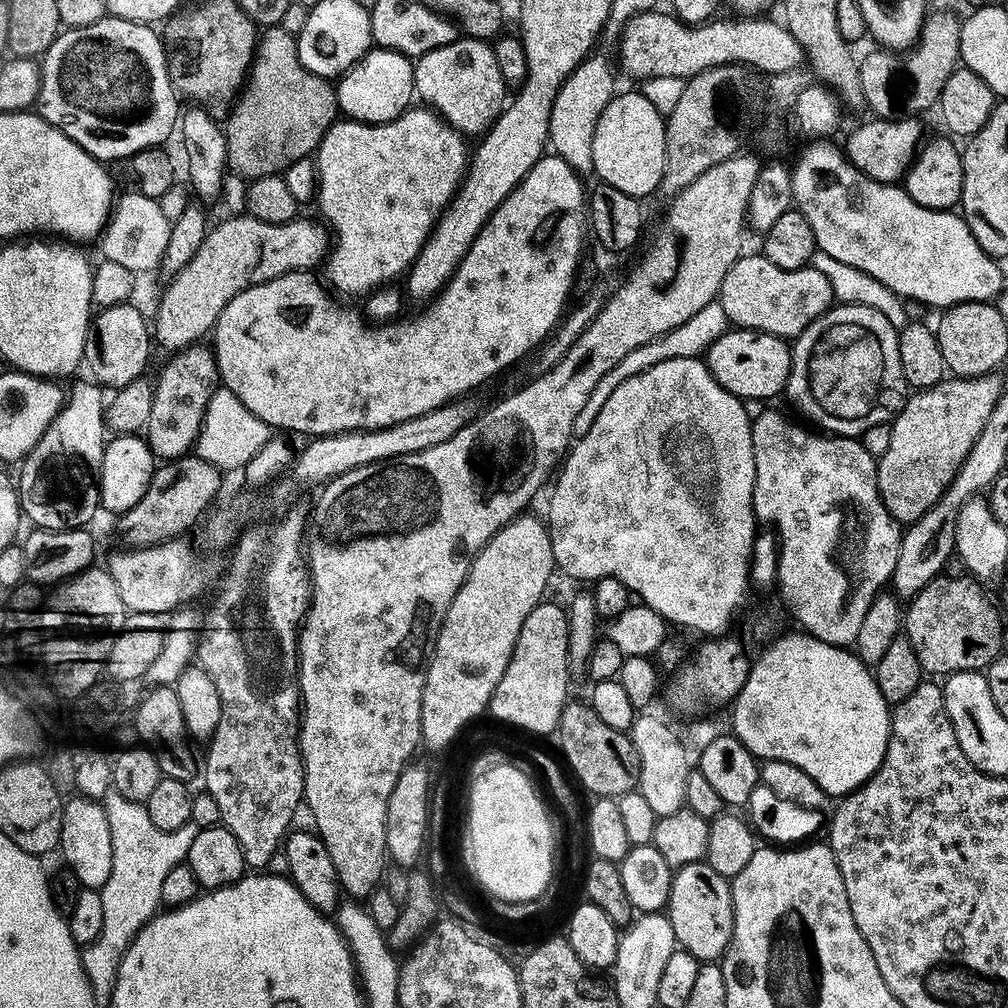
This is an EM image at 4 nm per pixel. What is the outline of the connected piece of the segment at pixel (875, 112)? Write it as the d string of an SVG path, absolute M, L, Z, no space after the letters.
M936 12L925 19L920 39L911 50L876 50L859 57L864 103L872 107L871 115L882 120L916 118L927 108L935 109L940 102L946 78L961 63L961 17L952 12Z

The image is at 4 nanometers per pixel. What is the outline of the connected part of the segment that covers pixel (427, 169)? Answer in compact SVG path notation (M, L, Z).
M427 106L416 107L409 107L407 112L385 124L337 119L326 130L314 153L317 178L314 204L320 207L319 215L334 237L326 257L327 283L341 297L372 294L391 285L388 284L391 280L399 276L401 279L464 183L470 165L470 146L468 150L465 133L447 124L439 112Z

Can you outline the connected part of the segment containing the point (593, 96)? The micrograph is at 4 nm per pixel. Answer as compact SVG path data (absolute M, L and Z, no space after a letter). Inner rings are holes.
M589 55L564 79L550 110L548 142L551 151L561 156L573 170L581 174L592 172L594 130L598 126L598 118L602 118L602 110L606 110L606 106L618 92L611 62L604 56L596 55Z

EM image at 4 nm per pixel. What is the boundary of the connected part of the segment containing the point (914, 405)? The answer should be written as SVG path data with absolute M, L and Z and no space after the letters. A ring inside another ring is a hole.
M989 374L948 378L905 400L904 408L891 421L888 445L884 453L879 453L876 465L880 497L897 524L907 526L922 518L948 489L978 434L982 434L982 426L986 426L986 418L990 418L1000 393L1005 391L1006 384L998 377Z

